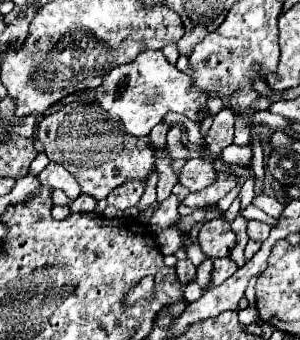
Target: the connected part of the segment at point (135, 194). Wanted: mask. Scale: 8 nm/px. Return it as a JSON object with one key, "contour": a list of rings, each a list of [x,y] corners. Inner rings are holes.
{"contour":[[[130,182],[126,186],[120,186],[120,188],[112,190],[106,200],[108,200],[110,206],[114,206],[118,210],[126,210],[126,208],[136,206],[140,202],[142,194],[144,194],[144,186],[140,186],[138,182],[134,182],[134,184]]]}

